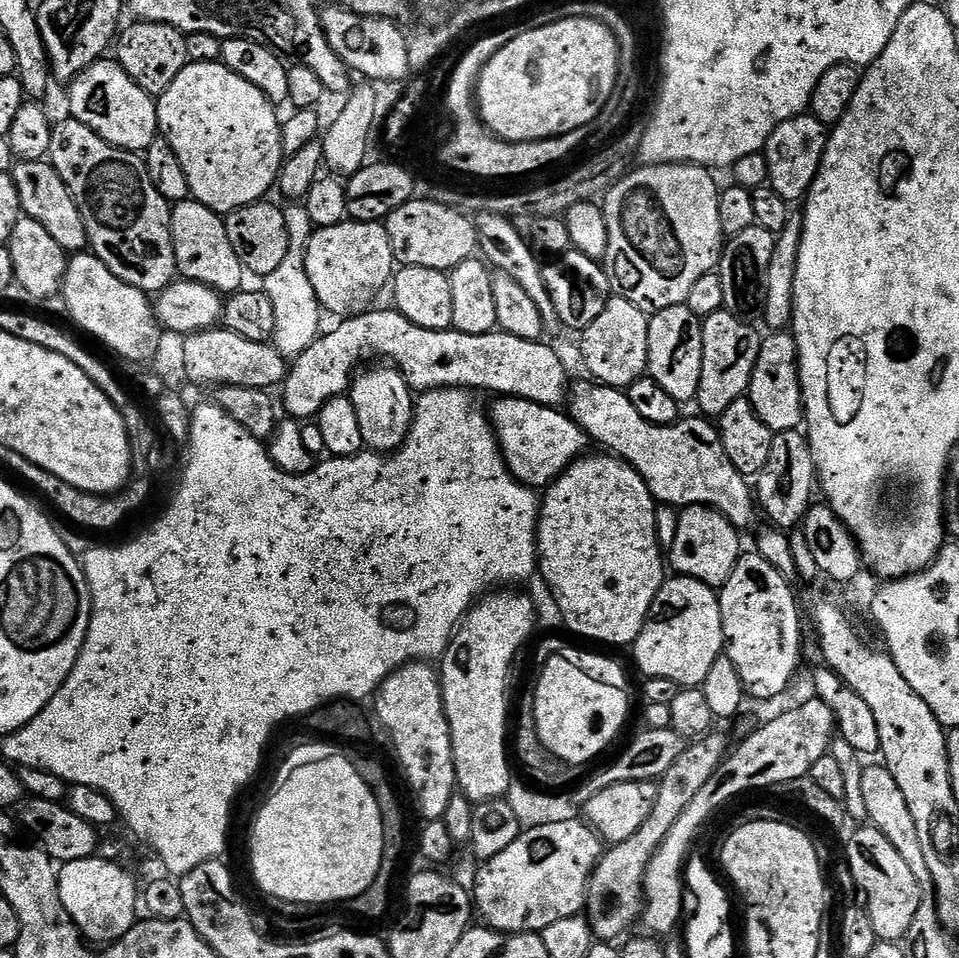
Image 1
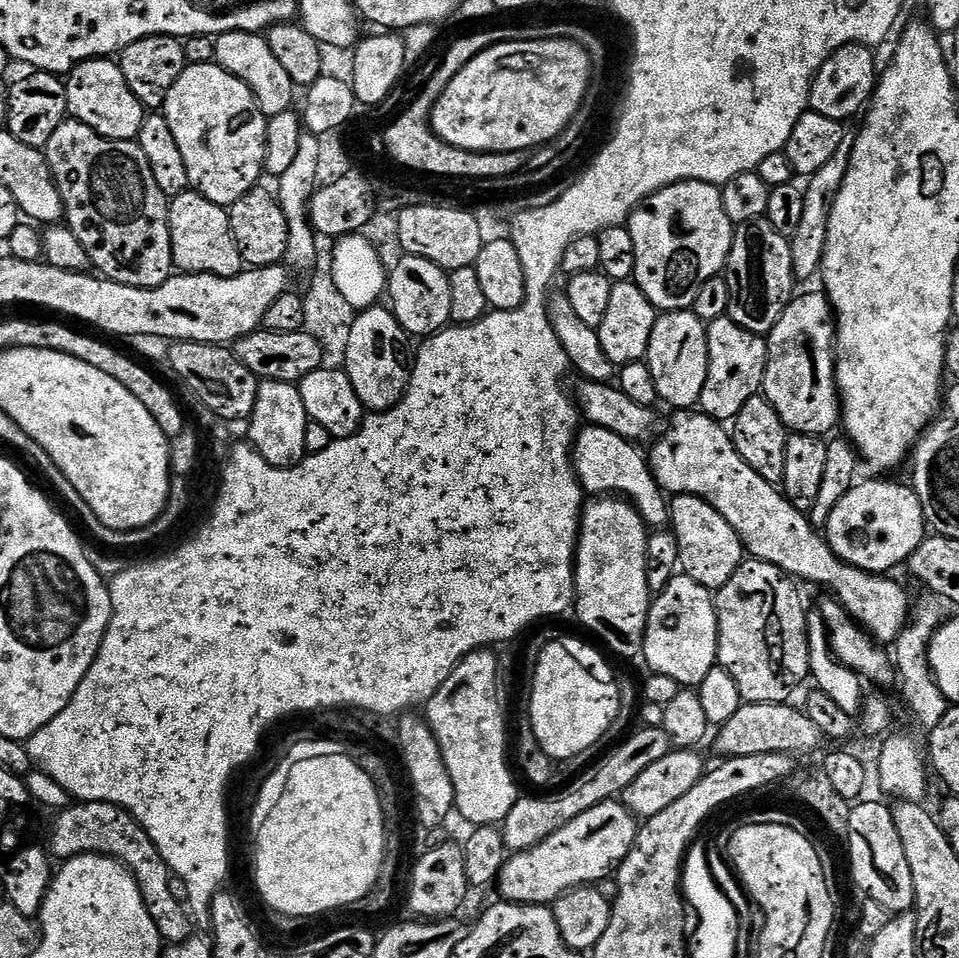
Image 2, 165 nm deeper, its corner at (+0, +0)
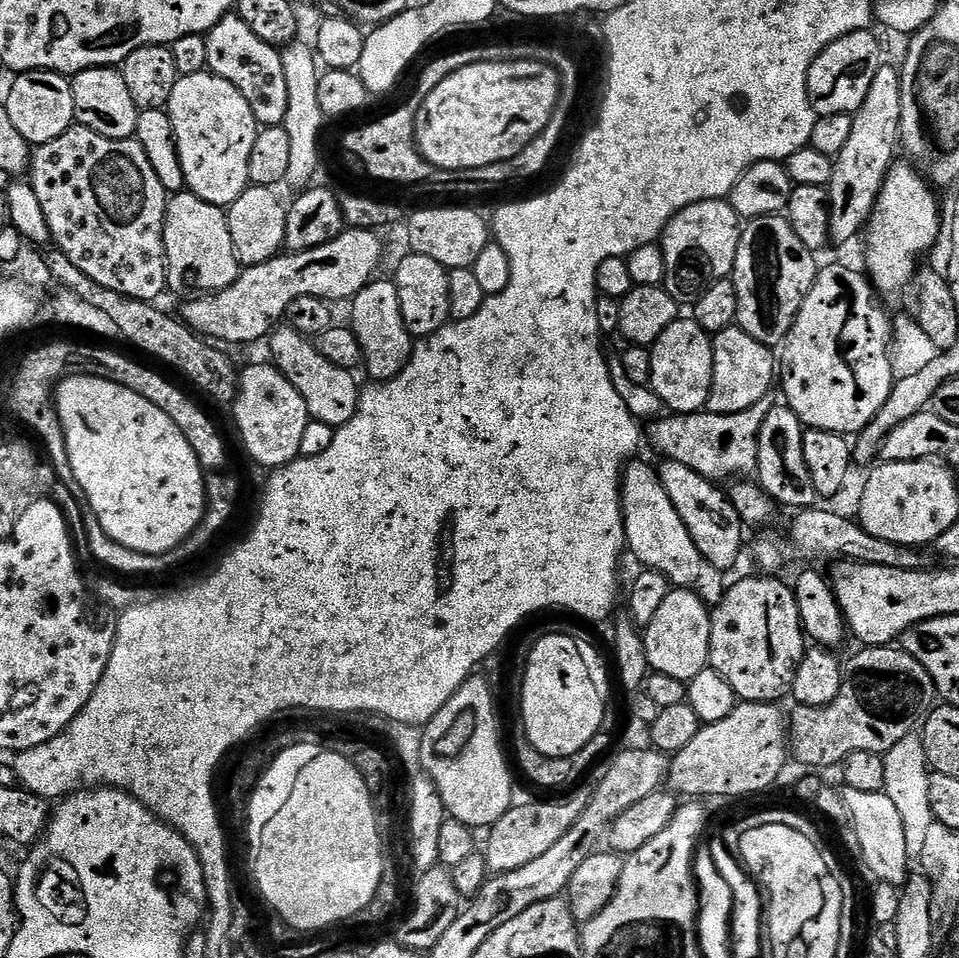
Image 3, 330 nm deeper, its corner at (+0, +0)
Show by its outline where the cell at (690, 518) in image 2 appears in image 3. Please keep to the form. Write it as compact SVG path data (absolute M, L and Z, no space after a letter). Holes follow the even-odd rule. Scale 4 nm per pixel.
M665 459L664 465L659 465L660 481L666 486L666 494L670 494L670 502L674 502L674 510L678 510L678 518L686 522L686 530L690 530L690 538L694 538L694 546L698 546L698 554L710 562L710 566L721 570L729 570L740 560L740 547L744 544L744 531L746 525L741 520L738 510L730 499L729 493L723 487L717 486L713 481L707 480L702 474L690 470L690 466L682 466L682 462Z

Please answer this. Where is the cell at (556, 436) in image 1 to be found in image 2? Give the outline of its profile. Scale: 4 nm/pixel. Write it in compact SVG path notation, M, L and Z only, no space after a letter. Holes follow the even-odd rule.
M584 426L576 433L576 442L572 446L572 465L576 468L576 478L585 493L596 498L608 498L613 494L626 498L649 529L660 530L669 523L670 500L654 478L649 457L640 452L643 451L637 445L610 430Z

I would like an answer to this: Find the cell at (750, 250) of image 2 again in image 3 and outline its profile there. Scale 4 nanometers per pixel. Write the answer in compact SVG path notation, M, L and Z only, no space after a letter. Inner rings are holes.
M787 215L759 216L743 225L738 254L734 258L731 279L738 294L736 324L758 338L766 347L776 350L788 336L794 318L810 294L818 271L817 253L802 246L802 238L794 234Z

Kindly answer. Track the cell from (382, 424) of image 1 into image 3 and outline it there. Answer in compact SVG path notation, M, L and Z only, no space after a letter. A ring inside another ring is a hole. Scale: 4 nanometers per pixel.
M373 279L362 291L352 297L352 333L358 338L364 354L363 367L368 368L371 379L376 382L392 380L408 365L412 359L414 338L406 330L406 322L402 322L402 306L398 306L398 290L395 279Z

